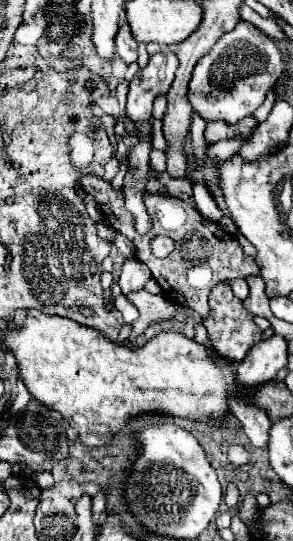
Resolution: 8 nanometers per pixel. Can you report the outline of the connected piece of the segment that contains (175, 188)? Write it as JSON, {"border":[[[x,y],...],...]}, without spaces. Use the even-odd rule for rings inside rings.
{"border":[[[149,168],[149,174],[151,174],[151,178],[159,180],[167,188],[167,192],[171,196],[177,196],[177,198],[193,204],[193,194],[191,194],[191,182],[189,180],[185,180],[185,178],[171,178],[167,172],[159,172],[157,174],[153,168]]]}

